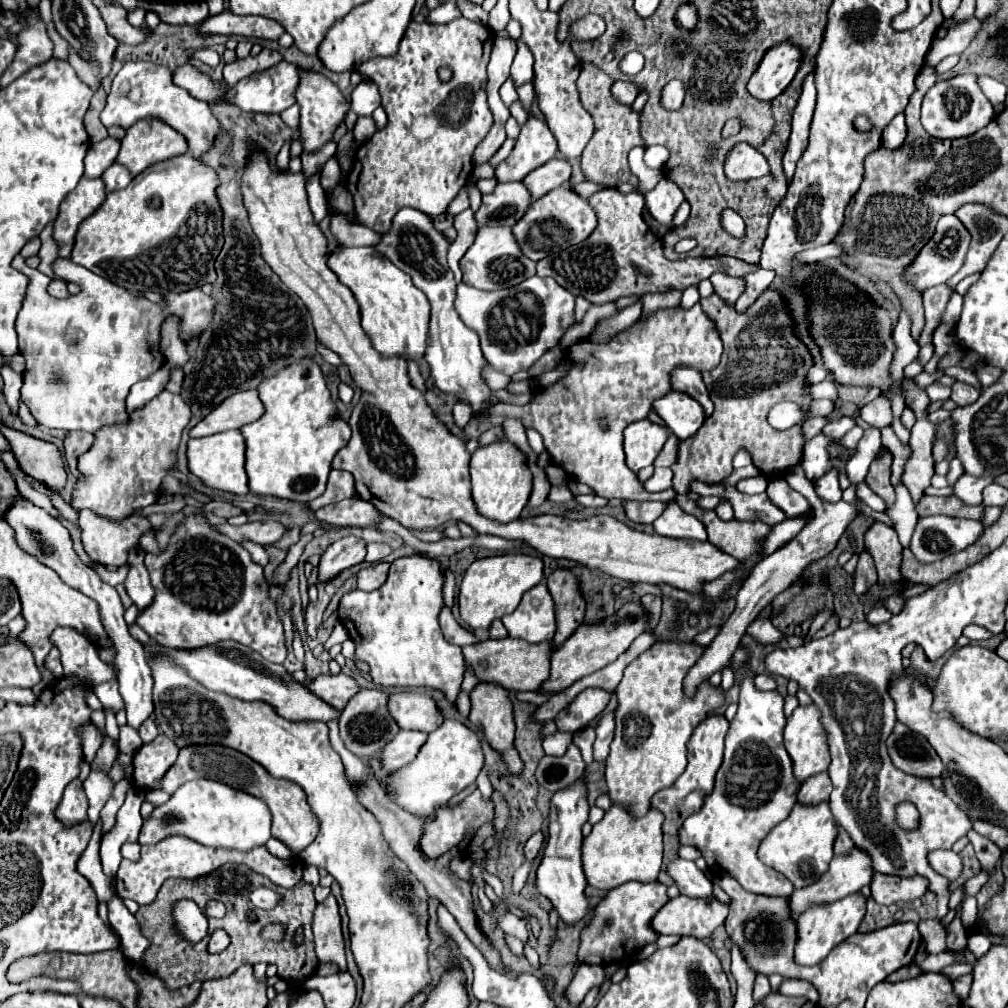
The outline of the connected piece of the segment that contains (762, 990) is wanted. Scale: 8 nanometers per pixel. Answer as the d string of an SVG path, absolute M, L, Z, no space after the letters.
M757 974L753 987L753 999L755 1004L760 1003L769 992L771 992L771 986L768 977L763 974Z

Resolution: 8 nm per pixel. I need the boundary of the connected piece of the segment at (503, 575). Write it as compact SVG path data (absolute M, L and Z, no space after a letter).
M505 554L505 556L475 560L463 576L459 598L457 598L461 620L471 630L489 630L491 622L503 618L505 614L511 614L519 606L521 596L529 588L537 586L541 578L543 578L543 562L537 556Z

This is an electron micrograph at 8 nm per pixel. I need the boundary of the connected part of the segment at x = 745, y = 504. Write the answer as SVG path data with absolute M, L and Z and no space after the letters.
M699 481L691 483L690 492L697 493L702 497L721 494L721 496L729 498L733 504L735 520L745 520L745 522L761 520L769 526L785 520L785 512L781 508L777 508L765 492L755 494L755 496L747 496L747 494L737 492L731 485L707 485Z

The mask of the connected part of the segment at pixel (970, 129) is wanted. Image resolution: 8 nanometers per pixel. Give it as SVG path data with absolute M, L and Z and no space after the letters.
M959 74L949 80L939 80L923 98L921 124L933 138L965 138L981 130L993 120L993 106L985 100L973 74Z

